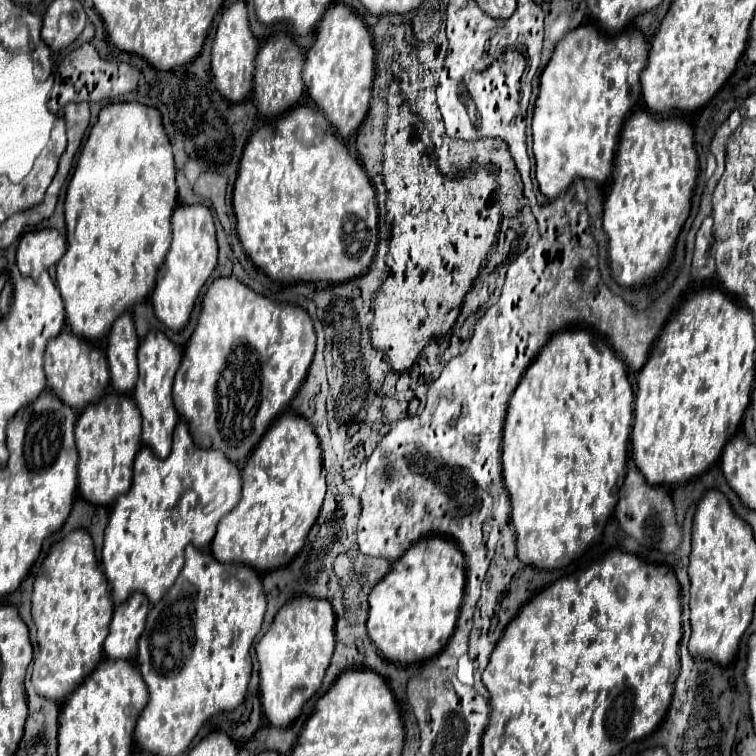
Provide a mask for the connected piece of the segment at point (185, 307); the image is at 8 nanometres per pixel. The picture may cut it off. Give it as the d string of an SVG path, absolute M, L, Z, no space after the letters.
M180 204L172 214L172 244L164 258L162 268L158 270L156 288L152 292L152 304L158 320L166 324L170 330L182 330L194 310L196 298L214 272L218 262L218 246L216 246L216 228L214 218L208 206L204 204Z

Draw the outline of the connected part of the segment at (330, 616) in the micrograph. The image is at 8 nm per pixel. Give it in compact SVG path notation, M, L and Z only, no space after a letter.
M300 598L282 606L270 630L256 644L256 656L260 662L262 708L272 726L286 728L302 714L302 706L322 686L332 652L334 612L328 600Z

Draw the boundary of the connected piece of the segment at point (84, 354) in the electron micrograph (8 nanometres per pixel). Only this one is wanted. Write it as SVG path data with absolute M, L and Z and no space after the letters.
M62 330L58 338L50 340L44 354L44 372L46 372L48 388L54 390L62 402L66 402L70 408L78 412L98 402L110 386L106 354L98 346L86 344L86 340L78 340L78 336L72 336L68 330Z

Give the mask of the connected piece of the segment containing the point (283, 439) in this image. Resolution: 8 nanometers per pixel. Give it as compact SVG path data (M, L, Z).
M290 412L278 416L248 458L242 470L242 480L244 488L240 502L218 524L218 532L212 542L214 558L222 564L244 564L256 572L270 572L290 564L292 558L302 550L308 532L322 510L322 500L326 494L326 480L322 474L322 448L310 422Z

